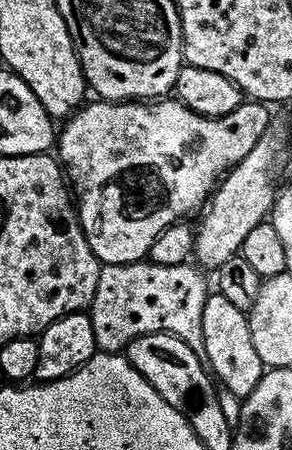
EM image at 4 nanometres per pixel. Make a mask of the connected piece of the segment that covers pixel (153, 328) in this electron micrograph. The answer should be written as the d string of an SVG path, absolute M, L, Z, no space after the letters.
M151 260L124 265L103 263L88 309L95 344L103 353L121 353L140 335L170 333L184 341L202 368L211 371L202 336L202 311L208 295L206 277L195 265L155 265Z

